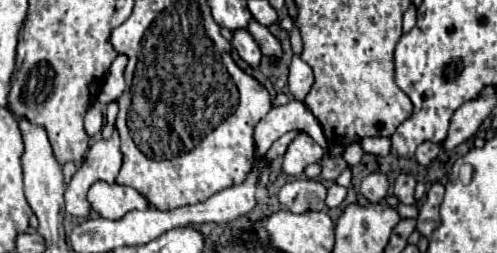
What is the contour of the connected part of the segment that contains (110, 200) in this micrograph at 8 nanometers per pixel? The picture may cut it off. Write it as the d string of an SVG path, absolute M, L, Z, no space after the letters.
M95 182L87 194L93 210L107 220L123 218L129 210L147 210L149 202L135 188Z

